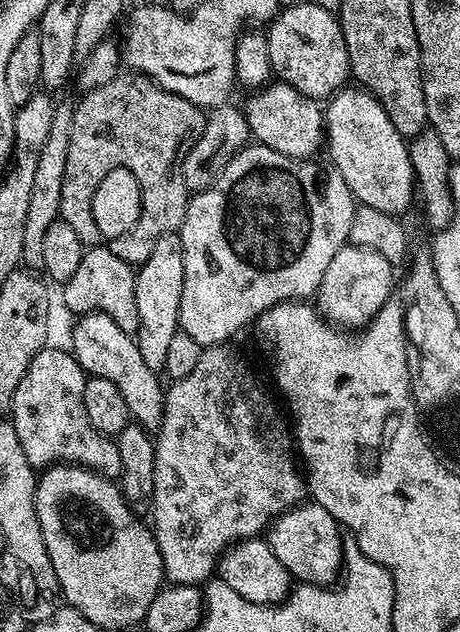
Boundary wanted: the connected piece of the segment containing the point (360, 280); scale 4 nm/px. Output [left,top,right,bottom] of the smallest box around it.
[314,245,394,329]

